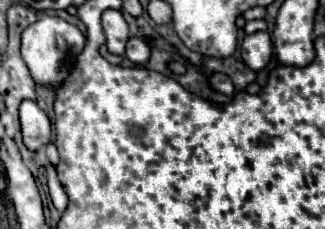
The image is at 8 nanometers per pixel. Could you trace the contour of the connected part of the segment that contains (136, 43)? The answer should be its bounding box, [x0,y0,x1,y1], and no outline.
[126,38,150,64]

